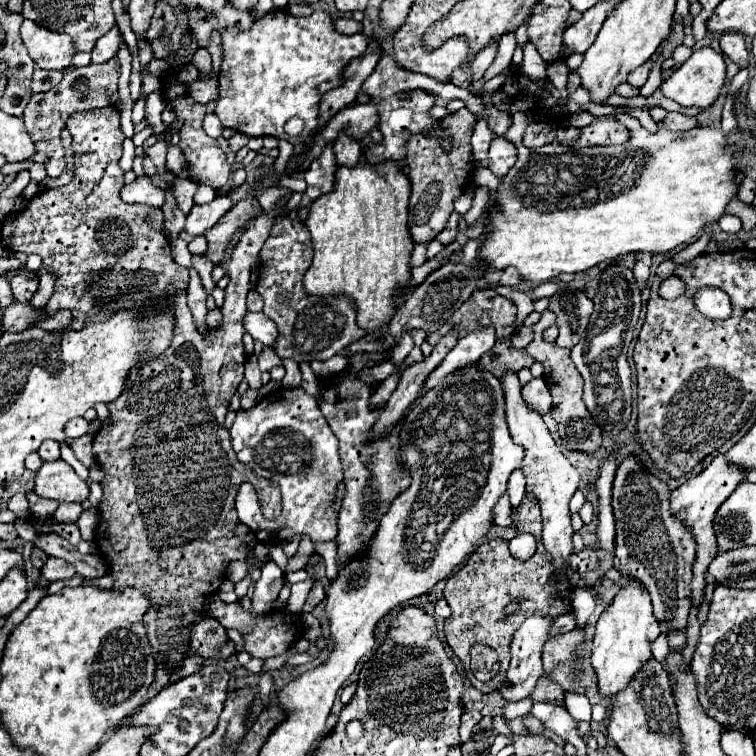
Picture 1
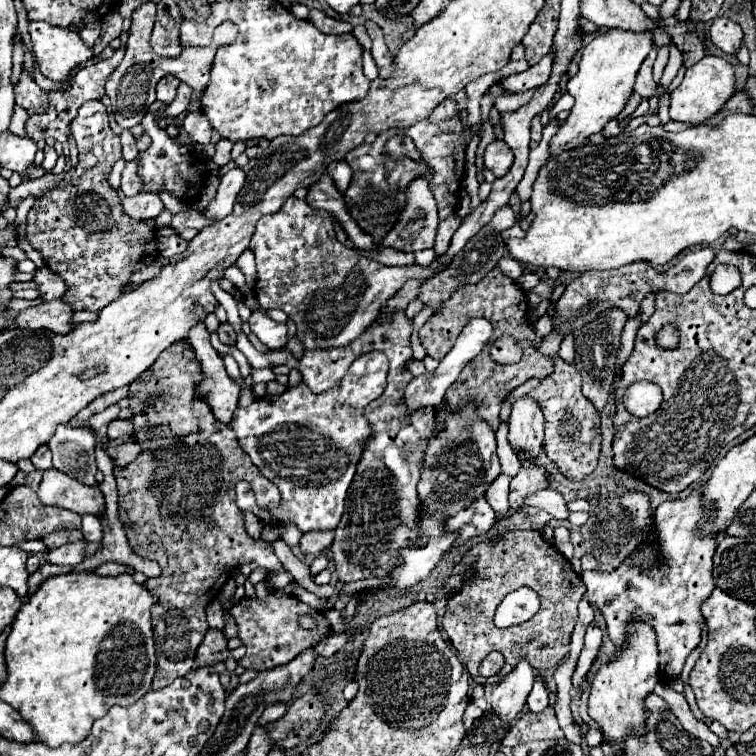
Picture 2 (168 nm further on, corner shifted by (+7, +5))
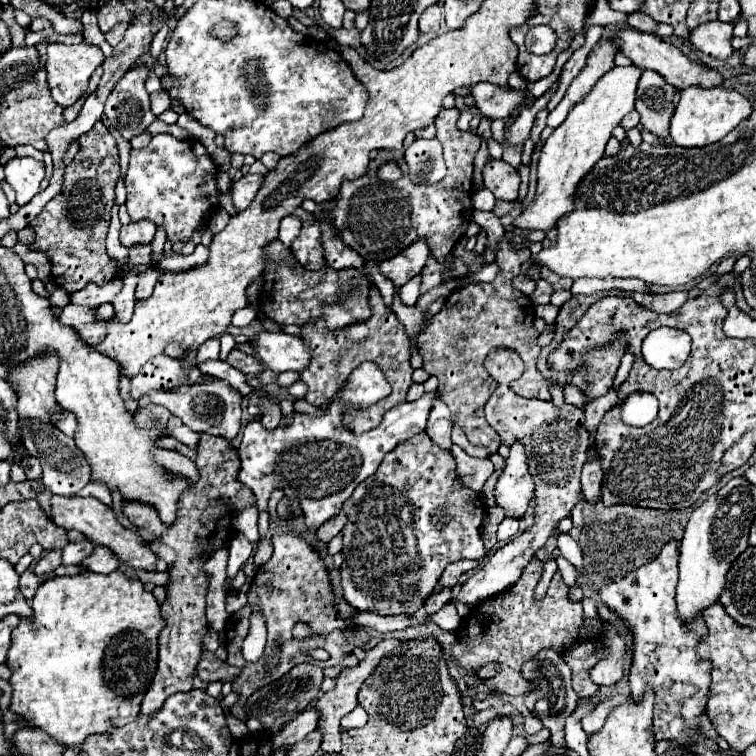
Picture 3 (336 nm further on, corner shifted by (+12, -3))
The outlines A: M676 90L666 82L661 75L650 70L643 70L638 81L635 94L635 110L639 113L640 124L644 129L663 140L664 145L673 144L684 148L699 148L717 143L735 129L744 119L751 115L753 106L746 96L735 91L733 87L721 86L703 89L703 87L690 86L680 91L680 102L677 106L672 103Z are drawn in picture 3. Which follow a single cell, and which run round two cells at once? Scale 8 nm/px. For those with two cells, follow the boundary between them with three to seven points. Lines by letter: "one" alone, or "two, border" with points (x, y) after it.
A: two, border (675, 106), (668, 127), (673, 143)

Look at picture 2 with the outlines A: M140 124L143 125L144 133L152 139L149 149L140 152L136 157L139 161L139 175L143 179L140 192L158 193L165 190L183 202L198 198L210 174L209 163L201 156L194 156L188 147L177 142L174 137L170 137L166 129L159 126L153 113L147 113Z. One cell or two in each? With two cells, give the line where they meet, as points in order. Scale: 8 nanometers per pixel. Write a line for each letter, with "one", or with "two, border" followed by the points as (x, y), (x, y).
A: one

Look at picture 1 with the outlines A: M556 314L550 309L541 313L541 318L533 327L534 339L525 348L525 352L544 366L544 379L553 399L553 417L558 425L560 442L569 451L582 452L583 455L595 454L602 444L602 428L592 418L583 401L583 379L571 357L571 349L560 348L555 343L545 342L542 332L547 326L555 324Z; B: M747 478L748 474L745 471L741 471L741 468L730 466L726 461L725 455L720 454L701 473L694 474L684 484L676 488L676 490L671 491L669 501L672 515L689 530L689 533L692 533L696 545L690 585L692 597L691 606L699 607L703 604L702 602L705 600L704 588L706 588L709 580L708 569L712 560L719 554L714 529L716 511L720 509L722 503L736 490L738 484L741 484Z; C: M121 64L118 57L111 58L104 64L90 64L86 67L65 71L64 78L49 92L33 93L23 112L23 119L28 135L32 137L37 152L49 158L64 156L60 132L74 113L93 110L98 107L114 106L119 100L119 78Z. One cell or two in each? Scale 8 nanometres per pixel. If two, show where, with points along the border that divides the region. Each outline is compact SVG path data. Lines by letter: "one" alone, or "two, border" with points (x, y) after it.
A: one
B: one
C: one

